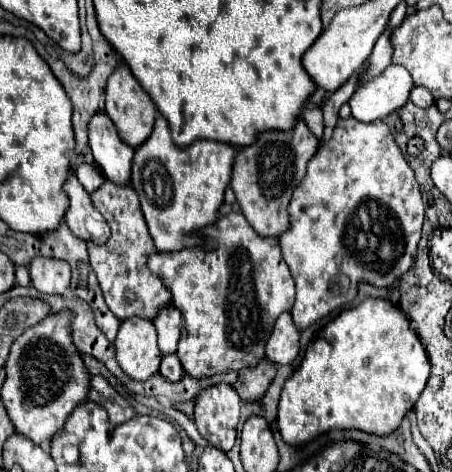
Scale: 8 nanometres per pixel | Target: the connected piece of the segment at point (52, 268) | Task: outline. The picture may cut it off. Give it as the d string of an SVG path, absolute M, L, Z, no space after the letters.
M41 255L33 257L29 265L29 273L31 273L31 285L39 293L47 293L47 295L63 295L71 279L71 269L65 261L41 257Z

